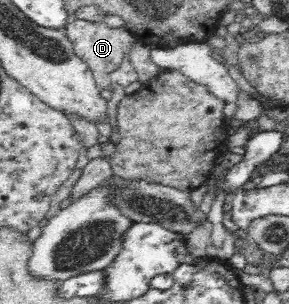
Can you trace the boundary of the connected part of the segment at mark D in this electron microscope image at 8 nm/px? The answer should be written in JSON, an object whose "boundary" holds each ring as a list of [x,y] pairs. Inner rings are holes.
{"boundary":[[[76,19],[65,24],[65,34],[73,44],[74,52],[95,73],[95,77],[107,77],[115,71],[135,38],[124,26],[109,28],[102,21],[90,22]]]}

